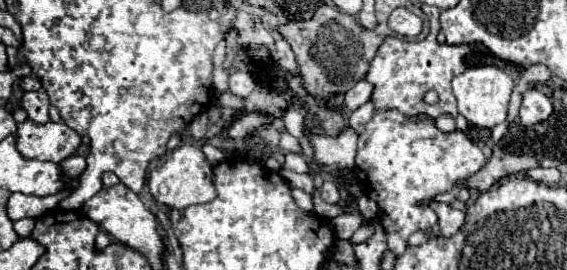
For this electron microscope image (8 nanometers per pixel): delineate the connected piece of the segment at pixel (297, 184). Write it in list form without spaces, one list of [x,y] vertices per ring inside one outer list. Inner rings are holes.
[[[280,170],[278,174],[282,174],[282,178],[284,178],[292,188],[302,188],[302,190],[306,190],[308,194],[312,194],[314,182],[312,182],[312,176],[310,176],[310,174],[298,174],[298,172],[292,172],[292,170]]]

